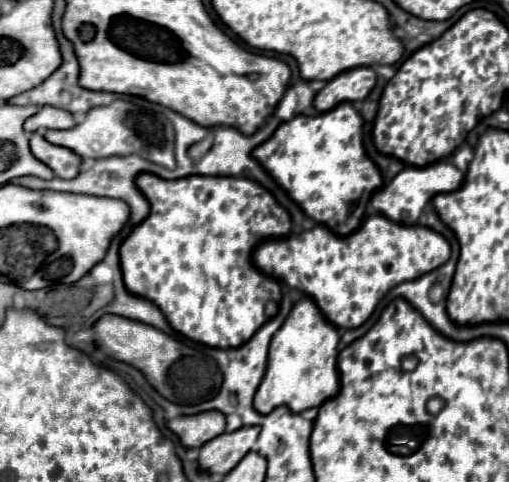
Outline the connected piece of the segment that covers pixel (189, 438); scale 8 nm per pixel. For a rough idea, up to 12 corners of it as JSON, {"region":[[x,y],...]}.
{"region":[[222,412],[178,416],[168,428],[184,448],[224,432]]}

